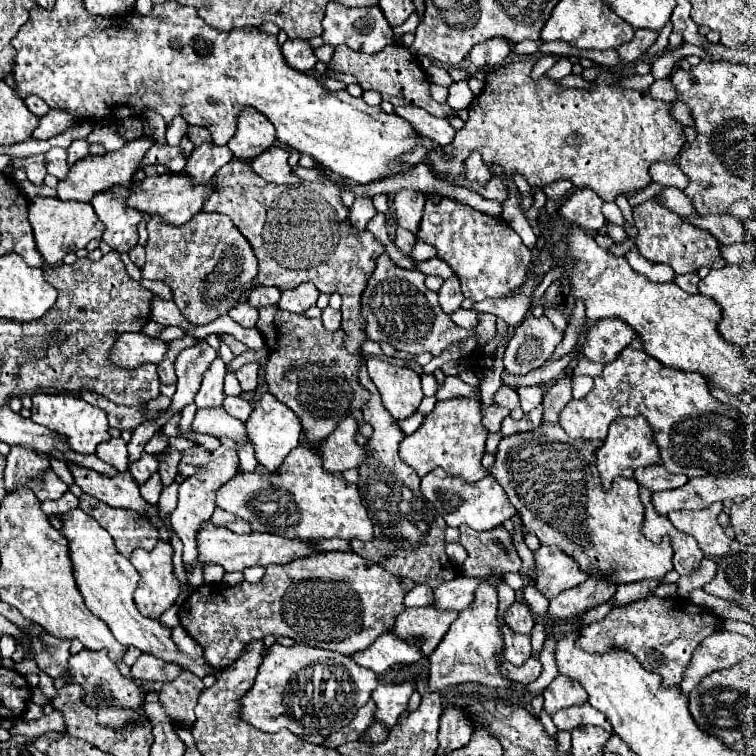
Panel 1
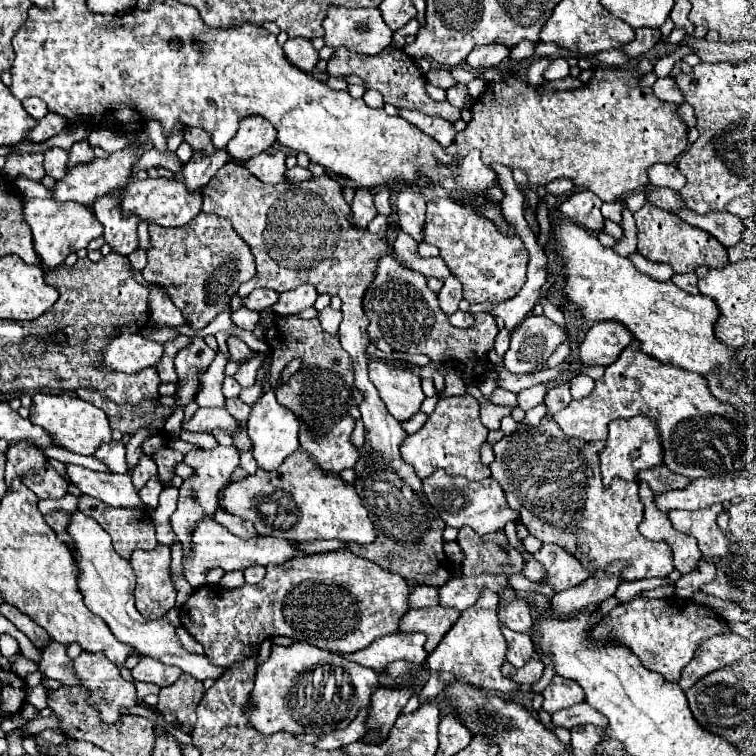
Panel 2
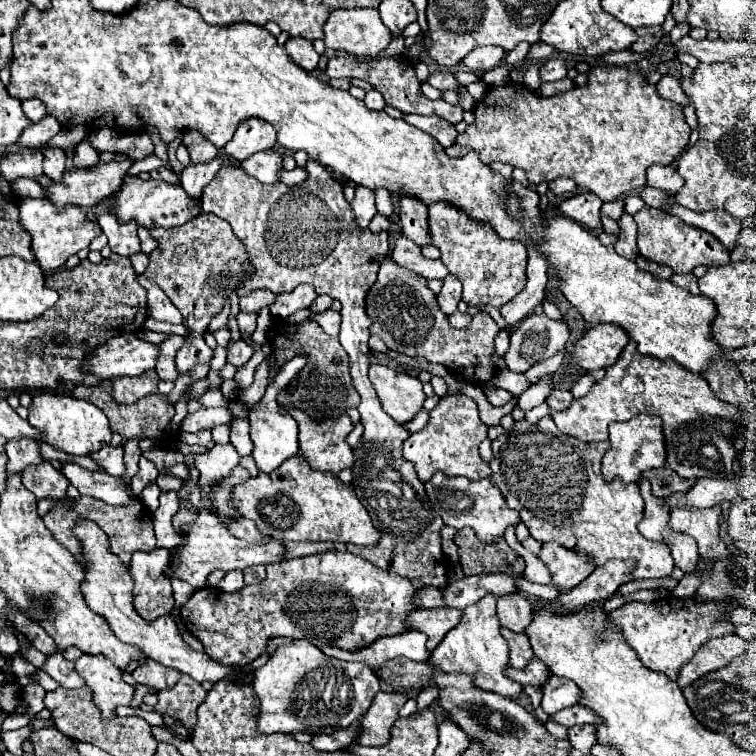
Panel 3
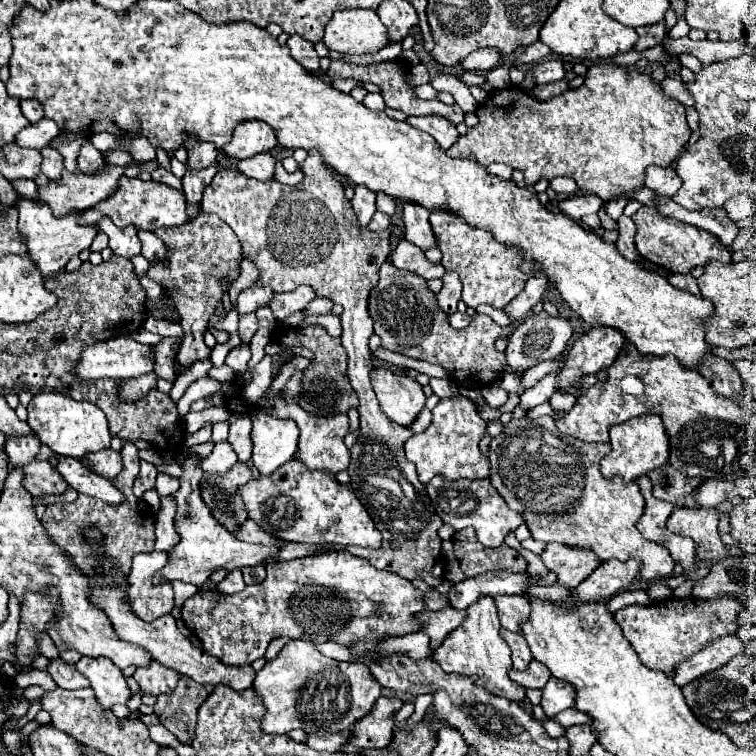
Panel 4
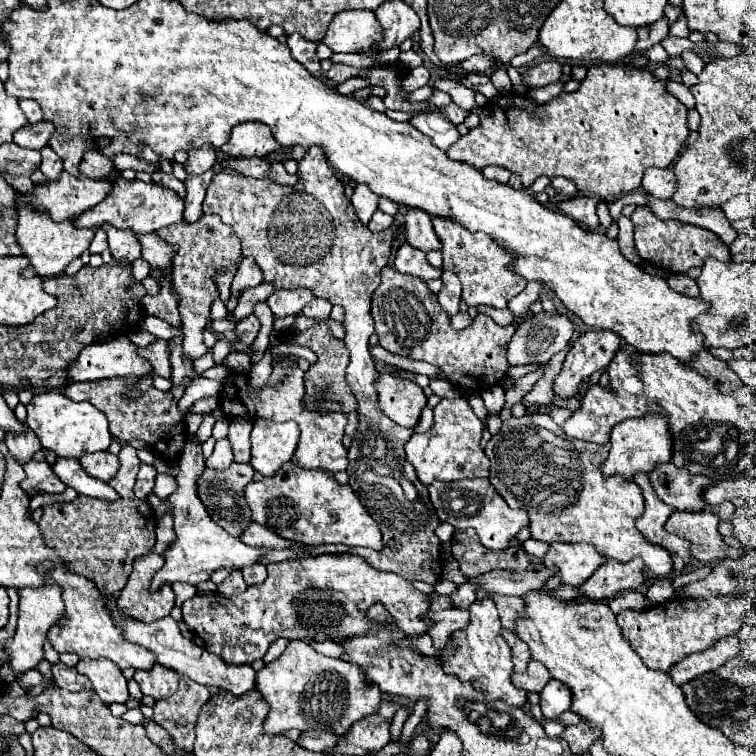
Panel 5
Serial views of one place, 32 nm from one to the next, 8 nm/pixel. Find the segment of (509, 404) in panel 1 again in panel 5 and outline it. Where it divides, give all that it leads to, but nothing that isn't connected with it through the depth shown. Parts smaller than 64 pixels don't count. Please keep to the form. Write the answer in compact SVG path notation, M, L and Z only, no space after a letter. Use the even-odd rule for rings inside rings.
M498 384L482 388L480 396L482 396L482 400L484 400L484 404L486 404L486 408L488 408L490 412L500 412L500 410L502 410L502 406L504 406L504 402L506 402L504 388L502 388L502 386L498 386Z

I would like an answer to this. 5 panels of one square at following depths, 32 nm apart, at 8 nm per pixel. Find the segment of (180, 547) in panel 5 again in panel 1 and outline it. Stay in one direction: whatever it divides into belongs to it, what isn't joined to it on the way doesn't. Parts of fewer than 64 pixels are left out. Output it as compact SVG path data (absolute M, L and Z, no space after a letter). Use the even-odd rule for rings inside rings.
M206 522L202 530L198 532L198 564L194 568L194 574L188 576L192 586L202 586L202 566L208 562L224 566L226 572L242 572L250 566L268 566L268 564L288 564L296 558L316 554L316 542L318 540L288 540L286 536L276 536L270 532L248 532L246 536L238 536L236 532L220 526L212 526Z

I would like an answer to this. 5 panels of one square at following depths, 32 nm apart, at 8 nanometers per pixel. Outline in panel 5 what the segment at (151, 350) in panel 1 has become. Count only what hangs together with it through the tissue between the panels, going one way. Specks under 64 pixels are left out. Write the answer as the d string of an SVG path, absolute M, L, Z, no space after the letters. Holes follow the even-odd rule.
M118 336L84 348L68 370L68 376L72 382L86 382L116 376L146 376L150 372L152 366L140 356L140 346L128 336Z

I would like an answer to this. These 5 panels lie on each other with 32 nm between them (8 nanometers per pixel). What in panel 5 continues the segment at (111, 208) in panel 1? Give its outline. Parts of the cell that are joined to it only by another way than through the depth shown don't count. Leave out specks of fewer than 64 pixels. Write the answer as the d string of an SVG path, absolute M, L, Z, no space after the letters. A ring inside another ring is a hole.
M102 224L100 228L108 234L108 246L116 260L132 262L140 256L140 242L134 232L128 232L128 228L126 230L112 228L112 224Z

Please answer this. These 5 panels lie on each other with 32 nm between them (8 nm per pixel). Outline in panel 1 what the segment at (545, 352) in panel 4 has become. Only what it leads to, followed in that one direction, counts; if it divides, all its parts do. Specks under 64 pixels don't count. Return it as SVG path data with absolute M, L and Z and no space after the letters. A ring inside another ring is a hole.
M526 316L526 320L514 328L504 352L504 370L512 376L524 376L540 368L562 342L562 334L546 318Z

